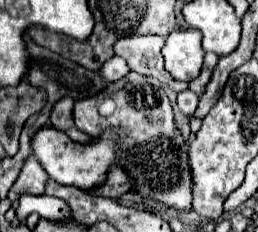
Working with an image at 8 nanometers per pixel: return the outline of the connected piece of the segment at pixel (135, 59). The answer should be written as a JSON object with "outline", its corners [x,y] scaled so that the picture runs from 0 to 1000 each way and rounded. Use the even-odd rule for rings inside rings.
{"outline":[[[469,155],[438,207],[453,241],[484,250],[492,284],[516,310],[593,328],[678,397],[725,388],[725,362],[686,353],[632,284],[632,241],[624,241],[632,181],[640,181],[632,155]]]}

